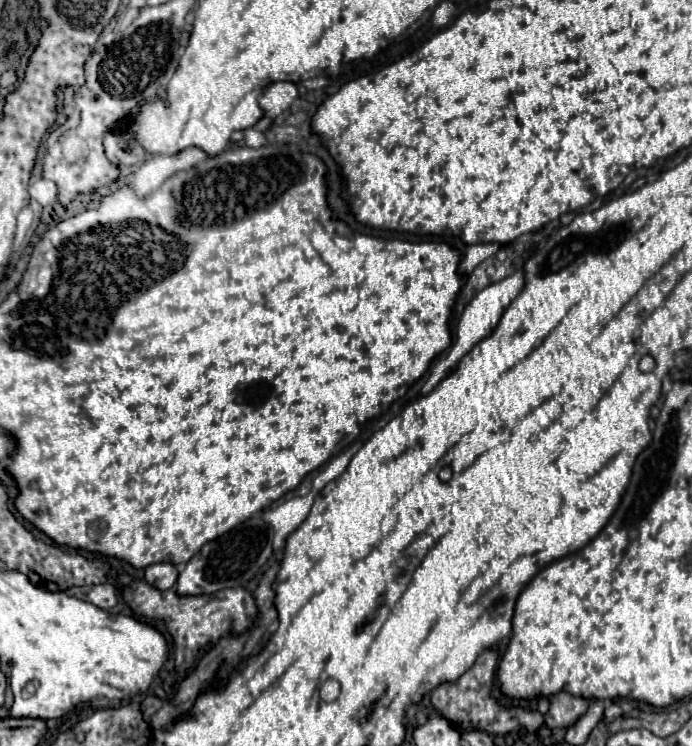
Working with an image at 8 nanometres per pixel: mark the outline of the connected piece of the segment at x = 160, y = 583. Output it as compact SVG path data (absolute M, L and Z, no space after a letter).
M162 562L162 564L154 564L154 566L148 566L144 570L144 580L150 584L150 586L156 586L158 590L168 590L176 584L176 578L178 578L178 568L168 564L168 562Z

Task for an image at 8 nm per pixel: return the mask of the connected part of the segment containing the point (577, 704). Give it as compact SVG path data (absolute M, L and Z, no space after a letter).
M560 692L550 698L550 712L546 716L546 724L552 730L554 728L568 728L580 716L586 714L586 708L588 708L588 700L576 698L568 692Z

